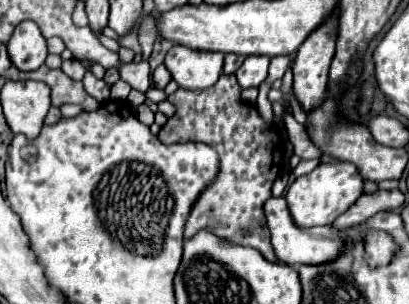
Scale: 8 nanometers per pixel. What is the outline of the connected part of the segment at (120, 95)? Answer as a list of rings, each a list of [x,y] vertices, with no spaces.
[[[119,79],[115,85],[111,85],[111,99],[113,101],[127,101],[127,97],[131,91],[131,85]]]

